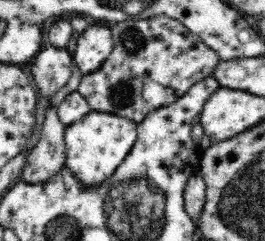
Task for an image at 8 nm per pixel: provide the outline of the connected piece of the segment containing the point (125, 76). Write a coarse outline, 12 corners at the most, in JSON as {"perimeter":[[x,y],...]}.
{"perimeter":[[177,20],[109,26],[79,92],[139,123],[212,75],[219,56]]}

